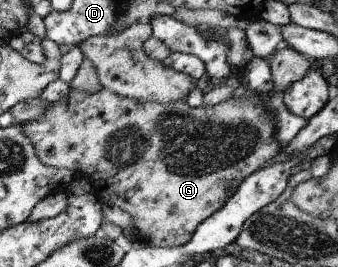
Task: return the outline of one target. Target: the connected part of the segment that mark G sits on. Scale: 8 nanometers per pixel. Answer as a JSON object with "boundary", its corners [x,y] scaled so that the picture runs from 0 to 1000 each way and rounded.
{"boundary":[[[299,330],[290,345],[237,345],[237,337],[210,337],[189,367],[160,378],[133,423],[107,449],[65,457],[50,464],[65,479],[65,494],[101,536],[101,562],[109,562],[112,592],[121,596],[136,622],[169,633],[216,637],[243,667],[263,667],[263,697],[269,715],[287,730],[296,757],[314,772],[346,772],[373,790],[391,816],[393,839],[423,880],[426,906],[453,925],[515,925],[544,921],[568,899],[574,865],[615,816],[627,809],[639,787],[651,787],[678,734],[707,700],[707,689],[751,640],[784,625],[793,607],[825,577],[834,562],[822,517],[817,517],[817,472],[811,472],[811,434],[787,419],[787,404],[775,397],[775,360],[707,345],[689,363],[654,378],[633,397],[595,393],[586,401],[562,401],[550,382],[527,375],[527,382],[432,382],[402,378],[391,367],[367,367],[325,345],[314,330]]]}

